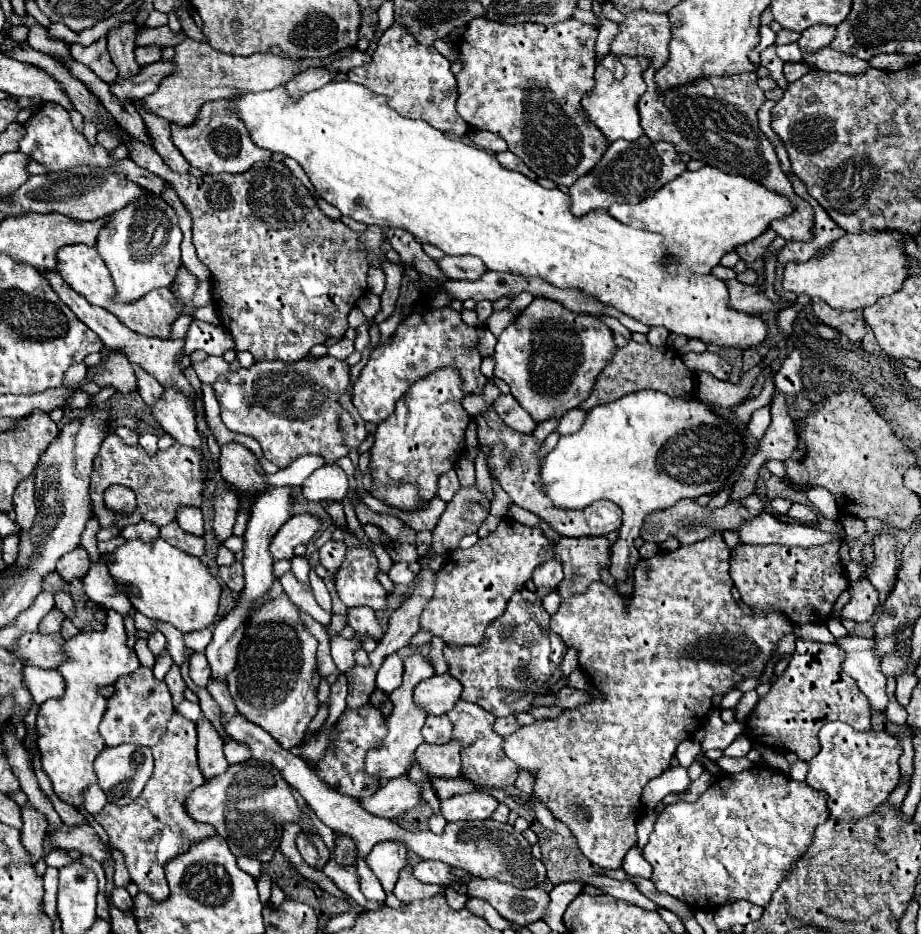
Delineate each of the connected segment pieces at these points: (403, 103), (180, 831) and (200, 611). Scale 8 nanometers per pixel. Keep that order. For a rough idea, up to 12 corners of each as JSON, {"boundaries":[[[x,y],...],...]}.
{"boundaries":[[[392,24],[348,80],[462,136],[450,62]],[[182,714],[152,746],[154,772],[124,808],[94,820],[154,900],[164,864],[214,836],[184,812],[206,782],[196,724]],[[162,538],[108,568],[132,606],[180,632],[214,624],[222,584]]]}

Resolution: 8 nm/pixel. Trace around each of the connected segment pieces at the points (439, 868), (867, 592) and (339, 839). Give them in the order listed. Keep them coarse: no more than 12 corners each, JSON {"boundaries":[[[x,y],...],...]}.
{"boundaries":[[[414,864],[412,874],[420,882],[450,886],[454,878],[448,864]],[[866,579],[850,582],[842,620],[866,622],[878,608],[878,594]],[[336,834],[334,860],[342,866],[356,862],[356,842]]]}

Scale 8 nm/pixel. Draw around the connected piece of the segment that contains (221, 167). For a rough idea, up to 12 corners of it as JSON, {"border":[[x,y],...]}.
{"border":[[230,100],[204,104],[174,146],[204,174],[240,174],[272,152],[252,142]]}

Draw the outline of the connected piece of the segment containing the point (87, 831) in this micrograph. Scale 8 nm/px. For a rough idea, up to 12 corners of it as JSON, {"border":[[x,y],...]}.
{"border":[[90,824],[66,826],[44,840],[52,844],[78,850],[98,864],[110,860],[96,830]]}

